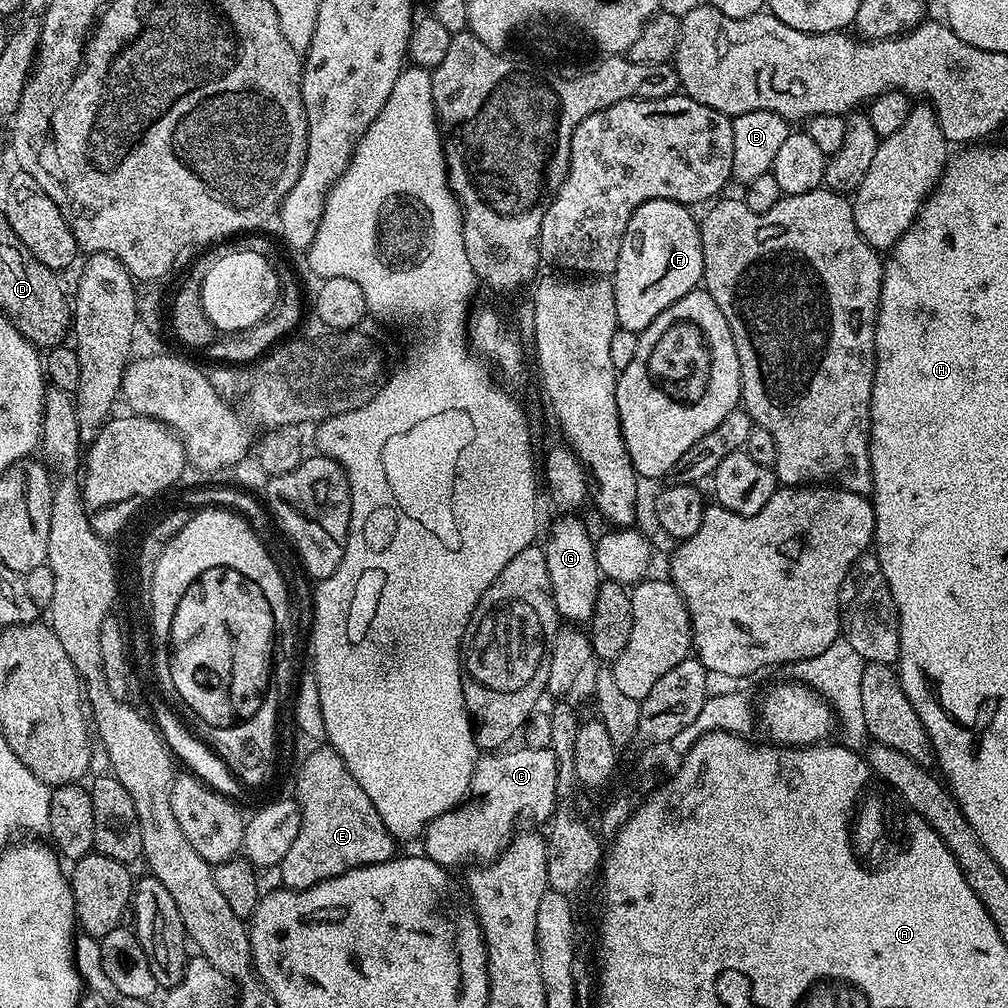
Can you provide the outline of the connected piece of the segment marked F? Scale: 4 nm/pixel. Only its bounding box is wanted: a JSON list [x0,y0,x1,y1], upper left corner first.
[611,200,704,334]

